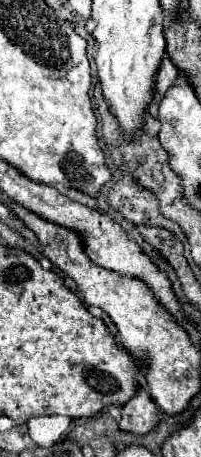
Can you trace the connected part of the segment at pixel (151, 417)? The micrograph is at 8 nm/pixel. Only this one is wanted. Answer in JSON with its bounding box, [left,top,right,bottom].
[120,388,158,434]

